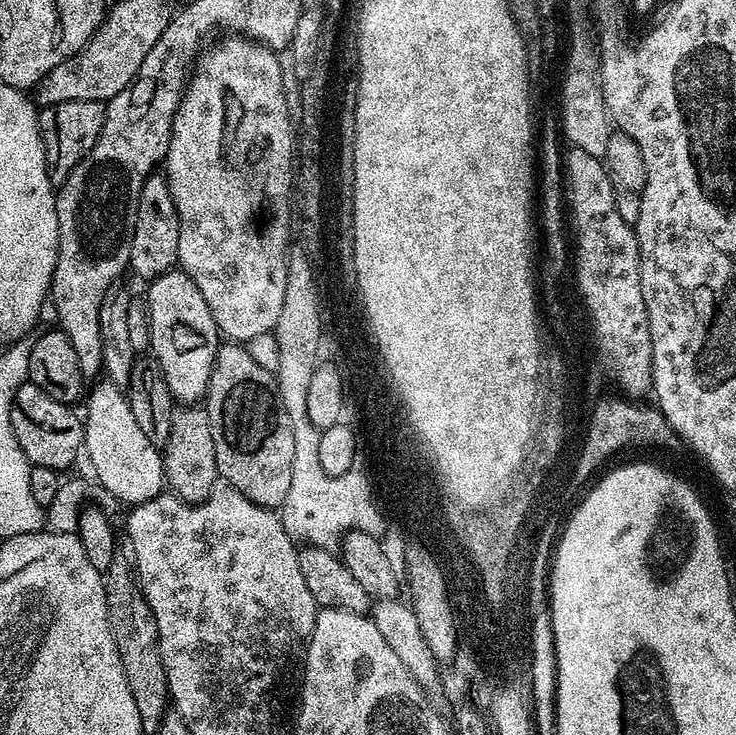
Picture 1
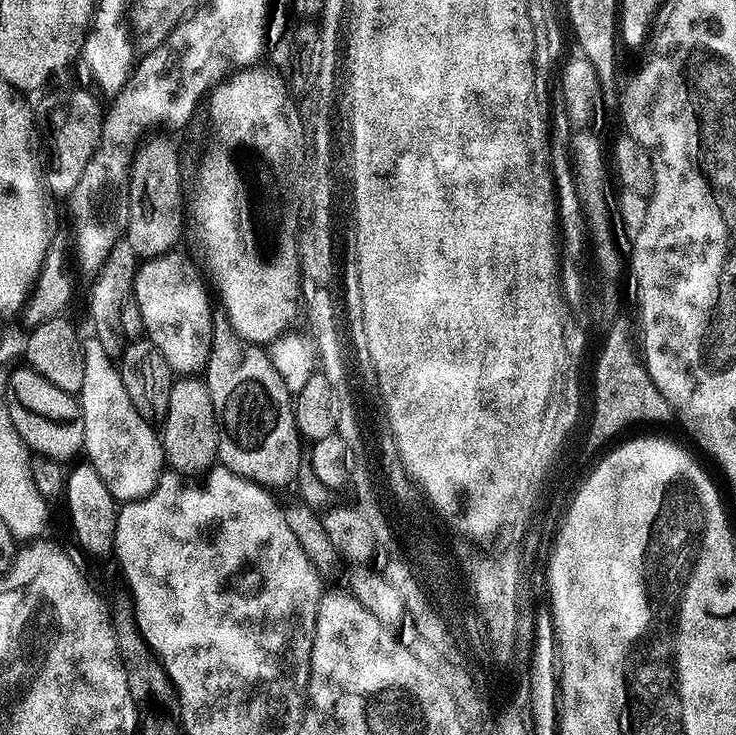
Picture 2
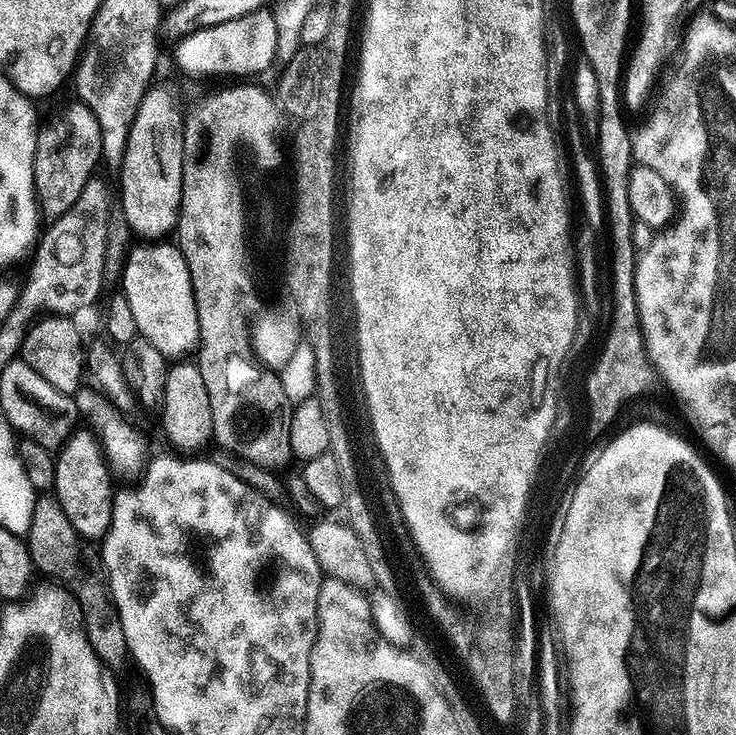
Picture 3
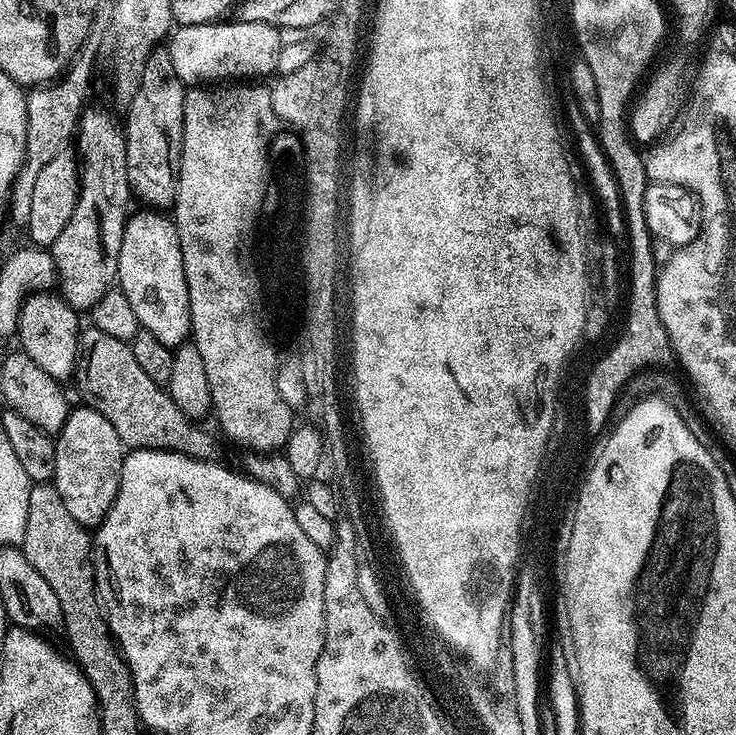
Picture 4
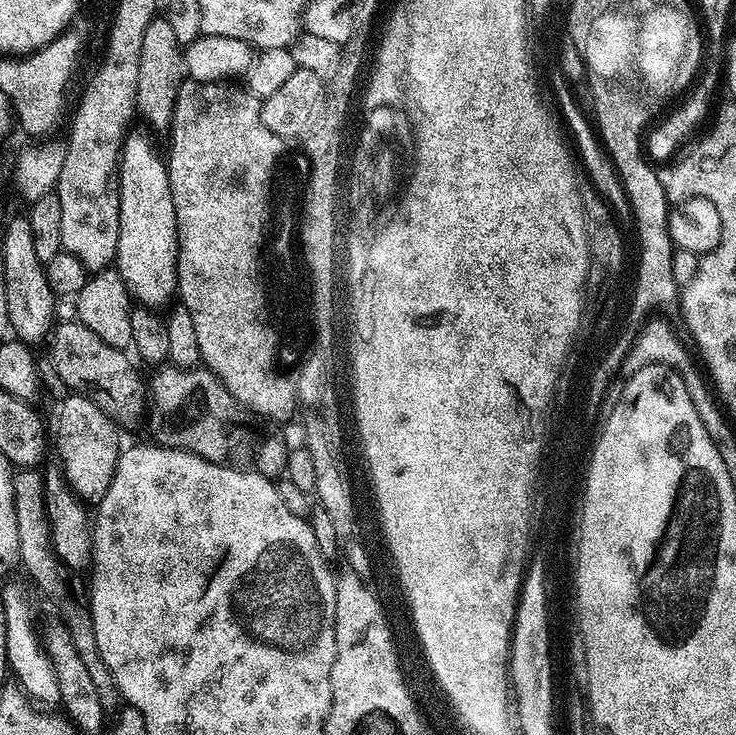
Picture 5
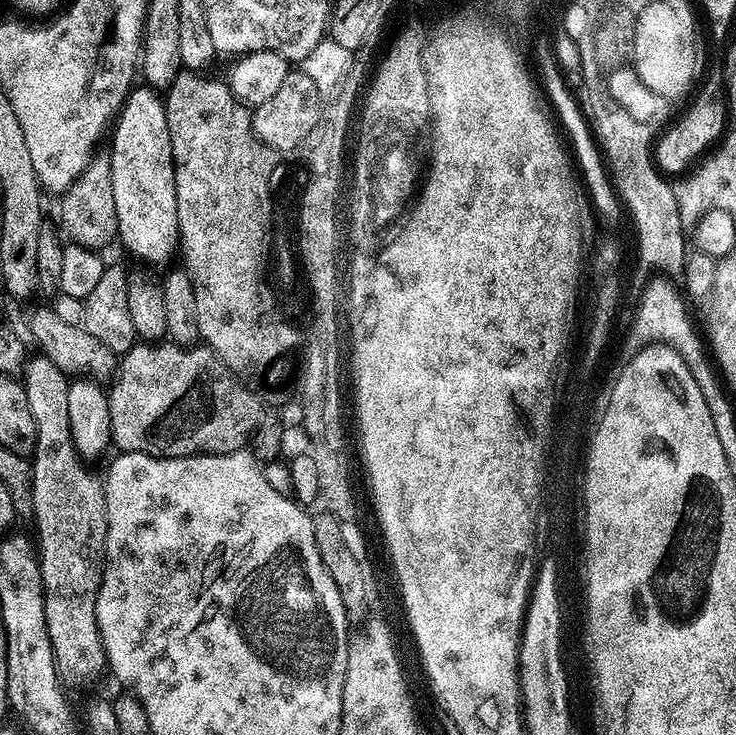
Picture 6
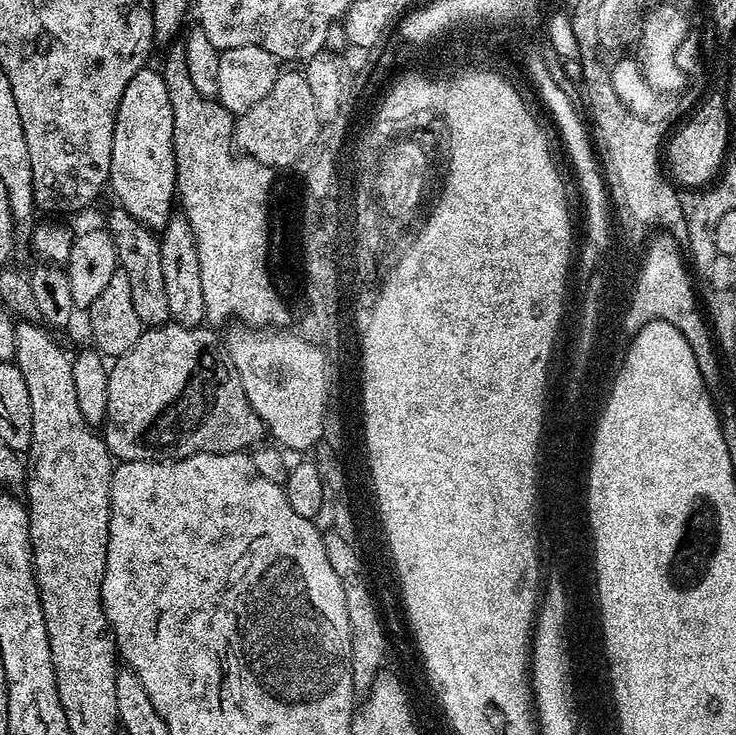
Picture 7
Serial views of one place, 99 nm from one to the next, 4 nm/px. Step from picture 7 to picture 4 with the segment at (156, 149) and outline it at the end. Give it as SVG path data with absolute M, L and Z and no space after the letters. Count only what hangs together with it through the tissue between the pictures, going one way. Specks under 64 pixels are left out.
M160 210L133 211L124 224L122 250L118 258L118 287L126 294L141 329L170 349L177 349L189 339L192 331L190 294L182 266L178 230Z

